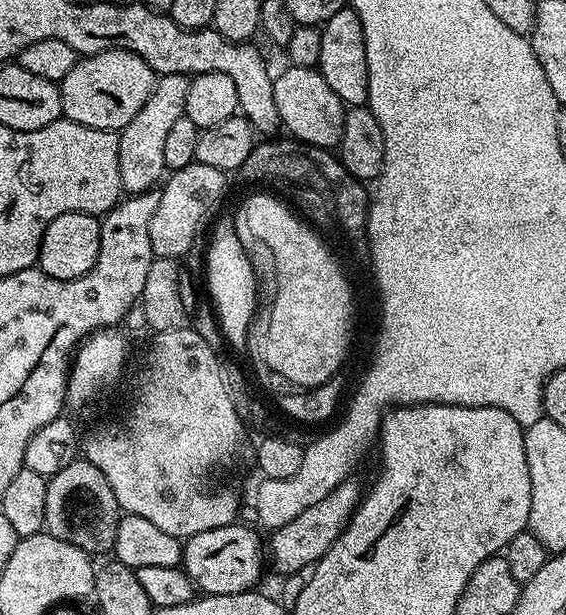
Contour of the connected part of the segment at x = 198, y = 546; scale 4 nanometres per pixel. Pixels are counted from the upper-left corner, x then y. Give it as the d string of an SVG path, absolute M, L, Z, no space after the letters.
M242 523L215 527L211 531L199 531L184 542L181 565L194 586L205 595L231 595L252 590L261 577L263 565L263 541L253 529Z

